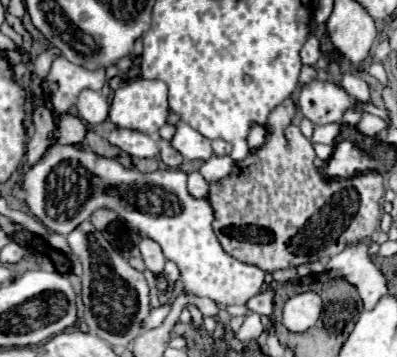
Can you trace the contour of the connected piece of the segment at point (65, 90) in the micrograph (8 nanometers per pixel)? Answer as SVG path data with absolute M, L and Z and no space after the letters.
M58 56L52 62L52 68L46 78L58 84L58 90L50 100L54 106L54 114L68 114L68 108L76 102L76 98L82 90L92 88L92 90L100 92L102 86L106 84L104 68L92 72L92 70L86 70L82 66L68 62L64 56Z

